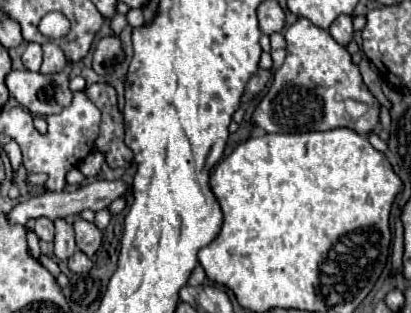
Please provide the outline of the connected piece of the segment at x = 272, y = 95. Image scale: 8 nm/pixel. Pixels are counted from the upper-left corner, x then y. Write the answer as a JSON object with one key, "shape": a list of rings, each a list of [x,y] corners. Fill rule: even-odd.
{"shape":[[[299,18],[285,30],[287,40],[287,56],[279,70],[273,74],[273,82],[269,92],[259,102],[251,122],[265,132],[281,132],[281,134],[295,134],[295,132],[315,132],[315,130],[335,130],[335,128],[351,128],[361,136],[373,134],[375,126],[379,124],[381,104],[365,86],[357,64],[353,64],[351,54],[347,48],[331,38],[329,32],[317,28],[307,18]]]}

